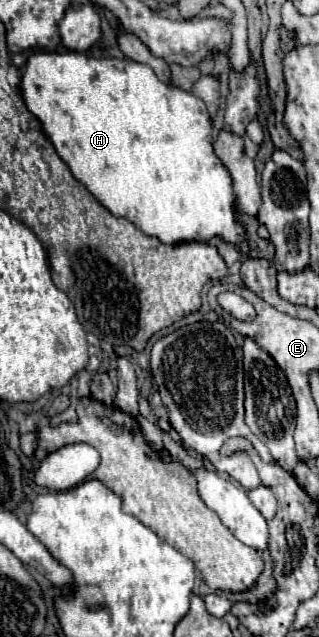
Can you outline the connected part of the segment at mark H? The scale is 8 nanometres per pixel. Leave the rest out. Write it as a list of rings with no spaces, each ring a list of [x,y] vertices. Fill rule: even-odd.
[[[51,52],[51,54],[33,54],[27,60],[25,74],[21,80],[21,94],[25,98],[27,108],[41,120],[45,134],[53,142],[59,158],[71,168],[73,176],[87,186],[87,190],[115,216],[131,220],[137,228],[141,228],[145,234],[159,238],[163,244],[181,244],[181,242],[209,242],[211,238],[219,236],[225,242],[233,246],[241,246],[247,236],[243,224],[237,220],[237,206],[235,206],[235,192],[233,192],[233,178],[227,170],[227,166],[217,158],[213,150],[213,124],[211,116],[205,108],[205,102],[197,98],[191,92],[185,92],[183,88],[171,86],[163,80],[159,80],[153,70],[145,64],[133,62],[133,60],[117,60],[117,58],[89,58],[81,52]]]

